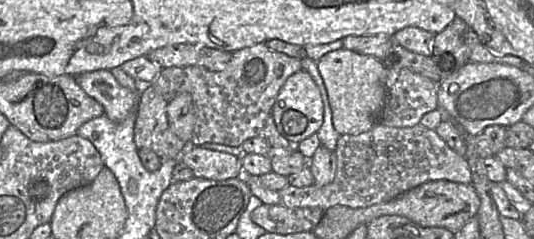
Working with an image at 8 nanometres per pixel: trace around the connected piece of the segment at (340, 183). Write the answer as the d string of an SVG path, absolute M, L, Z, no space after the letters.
M418 123L413 127L394 128L376 124L371 130L358 135L342 135L335 150L337 165L332 182L317 186L295 187L288 185L279 191L281 203L288 208L319 207L327 210L335 206L364 208L389 202L405 192L428 181L448 180L470 184L472 175L465 156L452 150L433 129Z

